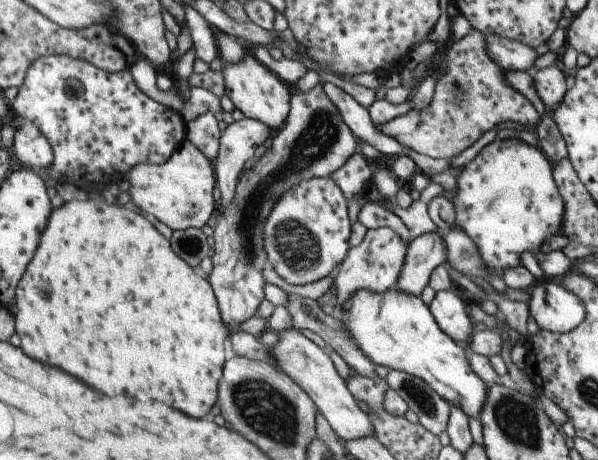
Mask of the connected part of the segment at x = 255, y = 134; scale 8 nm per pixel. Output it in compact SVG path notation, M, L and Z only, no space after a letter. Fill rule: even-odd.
M244 117L239 121L233 121L232 124L226 126L226 128L220 132L219 147L216 157L213 160L214 170L214 186L217 187L219 192L219 199L216 204L216 210L221 214L221 210L227 208L227 205L231 202L234 195L234 188L239 174L243 171L243 164L253 156L255 148L262 144L267 138L273 136L274 131L269 128L264 122L254 118Z

